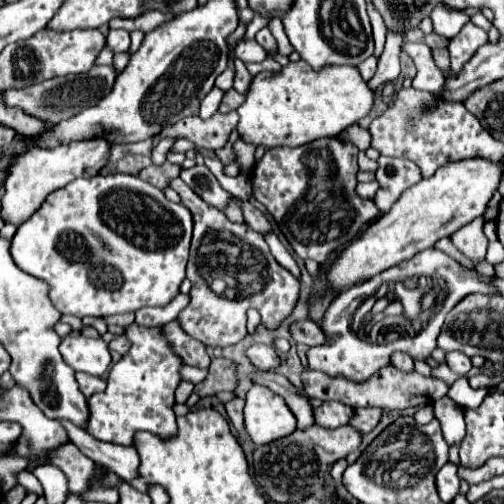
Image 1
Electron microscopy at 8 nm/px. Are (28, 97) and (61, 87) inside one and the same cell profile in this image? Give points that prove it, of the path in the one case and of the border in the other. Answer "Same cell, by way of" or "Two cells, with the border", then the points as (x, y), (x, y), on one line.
Same cell, by way of (45, 102)

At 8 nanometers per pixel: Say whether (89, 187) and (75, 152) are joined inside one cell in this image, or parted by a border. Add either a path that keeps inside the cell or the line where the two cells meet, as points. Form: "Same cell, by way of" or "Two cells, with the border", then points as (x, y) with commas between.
Two cells, with the border (20, 226), (31, 218), (41, 207), (44, 197), (47, 197), (51, 192), (64, 188), (69, 182), (77, 178), (98, 176)

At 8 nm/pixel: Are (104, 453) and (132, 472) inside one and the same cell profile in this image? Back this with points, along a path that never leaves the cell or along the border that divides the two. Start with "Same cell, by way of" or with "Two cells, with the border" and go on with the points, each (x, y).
Same cell, by way of (115, 464)

